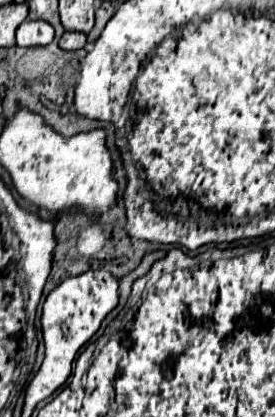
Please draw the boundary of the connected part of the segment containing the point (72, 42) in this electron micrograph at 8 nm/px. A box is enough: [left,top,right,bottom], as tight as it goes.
[59,33,87,51]

